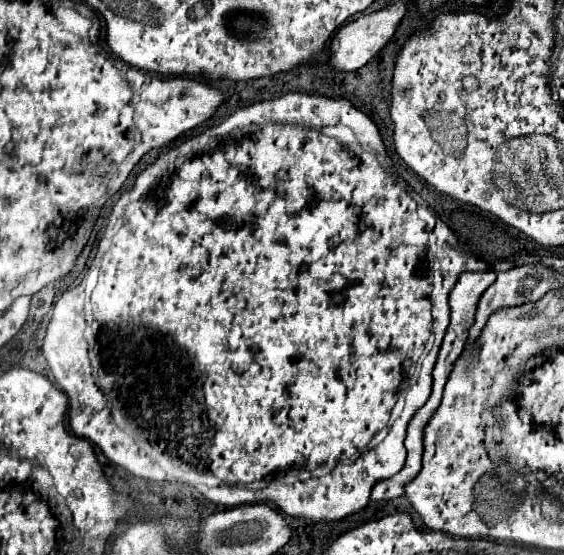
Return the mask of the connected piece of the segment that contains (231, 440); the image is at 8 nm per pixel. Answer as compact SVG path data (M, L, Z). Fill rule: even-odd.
M290 92L241 108L225 122L209 128L203 134L211 136L195 136L185 144L169 150L153 166L149 166L138 175L130 191L121 195L108 218L96 255L87 270L87 276L77 288L67 290L53 308L53 316L45 334L43 356L51 364L51 374L55 376L57 388L67 394L69 400L67 420L73 434L97 444L111 462L123 466L133 476L155 482L185 482L195 486L203 496L207 496L215 504L223 506L271 502L285 516L303 520L307 524L339 522L355 512L361 512L369 504L371 488L379 480L395 476L405 464L403 440L407 434L409 420L427 402L431 394L433 386L431 372L445 330L449 326L447 296L455 286L459 274L483 272L489 268L495 272L505 272L515 268L515 264L511 262L497 262L495 266L485 264L465 244L461 244L449 230L449 226L441 220L437 222L435 230L429 232L425 222L417 216L417 200L413 200L379 163L388 161L379 128L369 116L357 112L357 108L349 100ZM433 232L437 236L437 245ZM429 255L437 255L443 274L443 290L433 300L433 318L431 318L433 278L429 278L429 270L433 267ZM429 336L433 336L433 346L429 352L425 352ZM91 348L97 354L95 366L89 364ZM319 468L321 474L317 476L315 472Z

